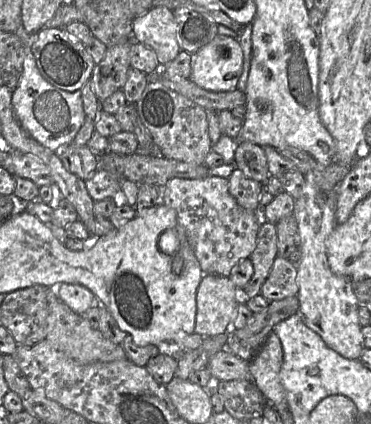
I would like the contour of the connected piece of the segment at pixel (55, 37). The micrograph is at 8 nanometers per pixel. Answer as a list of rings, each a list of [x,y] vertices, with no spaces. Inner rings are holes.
[[[42,28],[33,36],[31,46],[37,68],[43,78],[53,86],[68,92],[80,91],[85,83],[91,79],[95,66],[85,45],[64,28]]]

